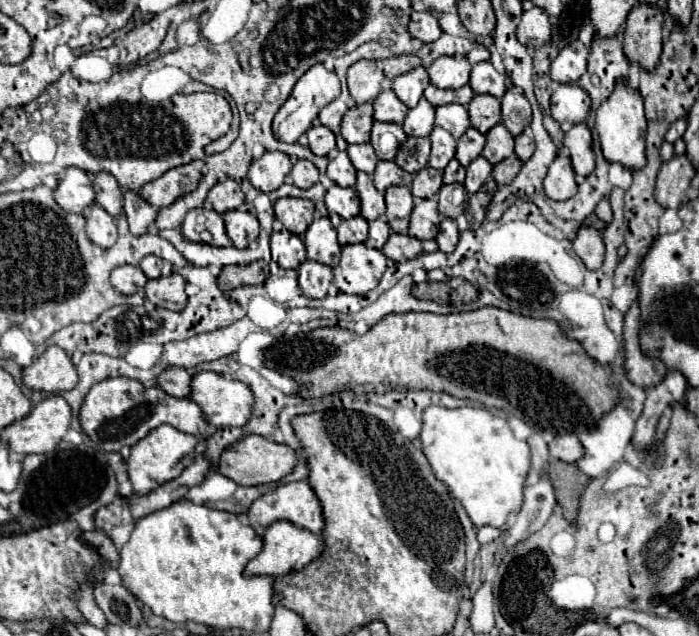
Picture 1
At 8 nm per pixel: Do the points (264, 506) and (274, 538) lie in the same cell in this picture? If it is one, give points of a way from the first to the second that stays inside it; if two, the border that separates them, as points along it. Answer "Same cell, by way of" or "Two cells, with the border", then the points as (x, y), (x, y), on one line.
Two cells, with the border (262, 536), (264, 535), (264, 530), (267, 530), (267, 527), (270, 527), (275, 521), (290, 521), (293, 525), (300, 527)

